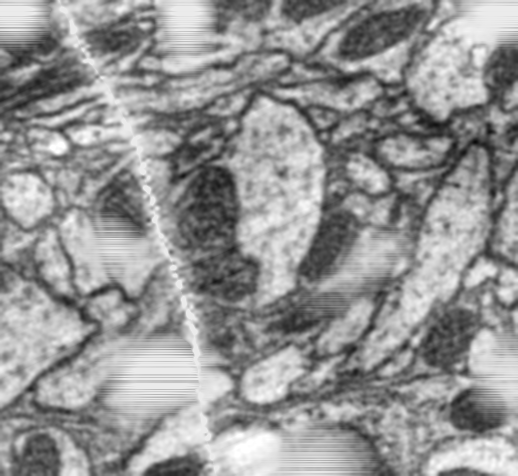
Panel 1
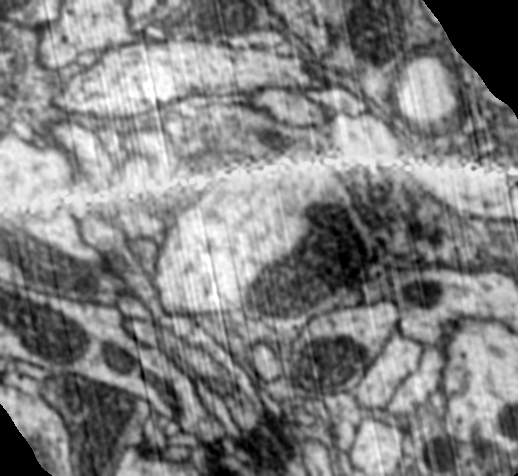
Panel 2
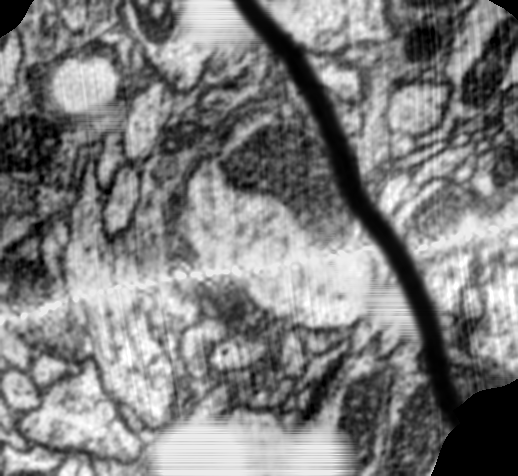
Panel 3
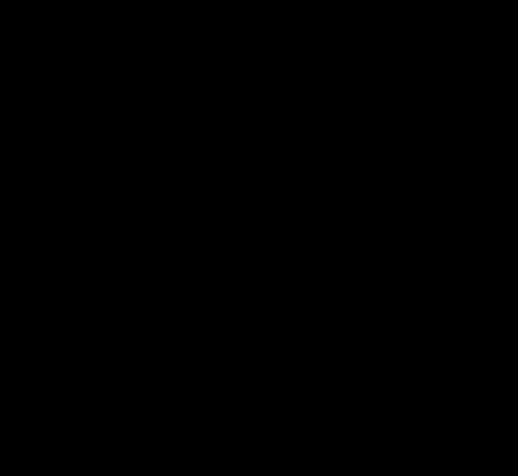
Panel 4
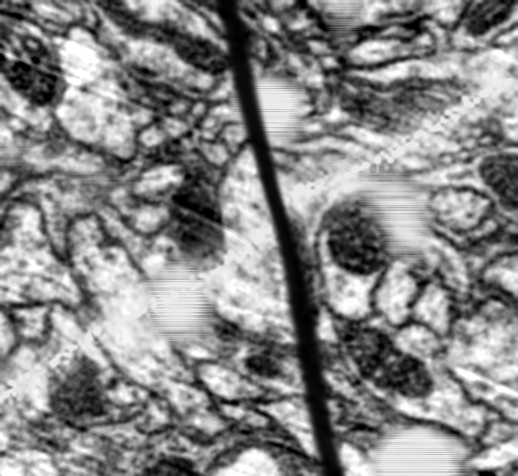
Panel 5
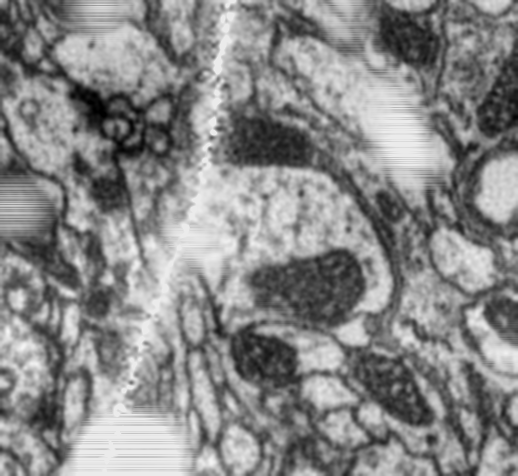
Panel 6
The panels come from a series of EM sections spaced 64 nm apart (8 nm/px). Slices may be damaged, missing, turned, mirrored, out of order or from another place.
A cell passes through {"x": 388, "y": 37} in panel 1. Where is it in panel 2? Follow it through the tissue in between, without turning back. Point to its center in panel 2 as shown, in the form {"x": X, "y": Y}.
{"x": 53, "y": 257}

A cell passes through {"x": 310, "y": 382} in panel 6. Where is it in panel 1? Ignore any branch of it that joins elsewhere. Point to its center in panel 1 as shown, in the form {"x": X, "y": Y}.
{"x": 80, "y": 239}

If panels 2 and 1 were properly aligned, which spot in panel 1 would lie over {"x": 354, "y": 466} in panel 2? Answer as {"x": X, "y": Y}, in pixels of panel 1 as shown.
{"x": 31, "y": 174}

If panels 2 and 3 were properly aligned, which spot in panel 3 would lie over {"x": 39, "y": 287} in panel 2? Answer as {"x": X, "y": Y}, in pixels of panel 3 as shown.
{"x": 379, "y": 444}

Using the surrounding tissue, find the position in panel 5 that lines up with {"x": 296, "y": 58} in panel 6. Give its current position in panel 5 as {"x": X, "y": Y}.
{"x": 116, "y": 275}

